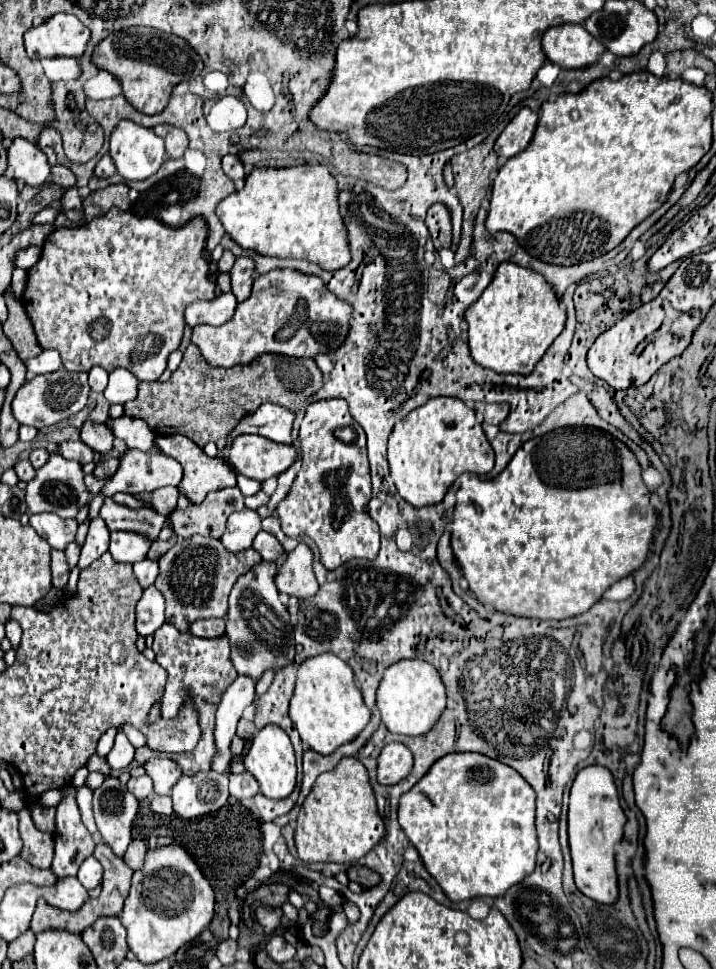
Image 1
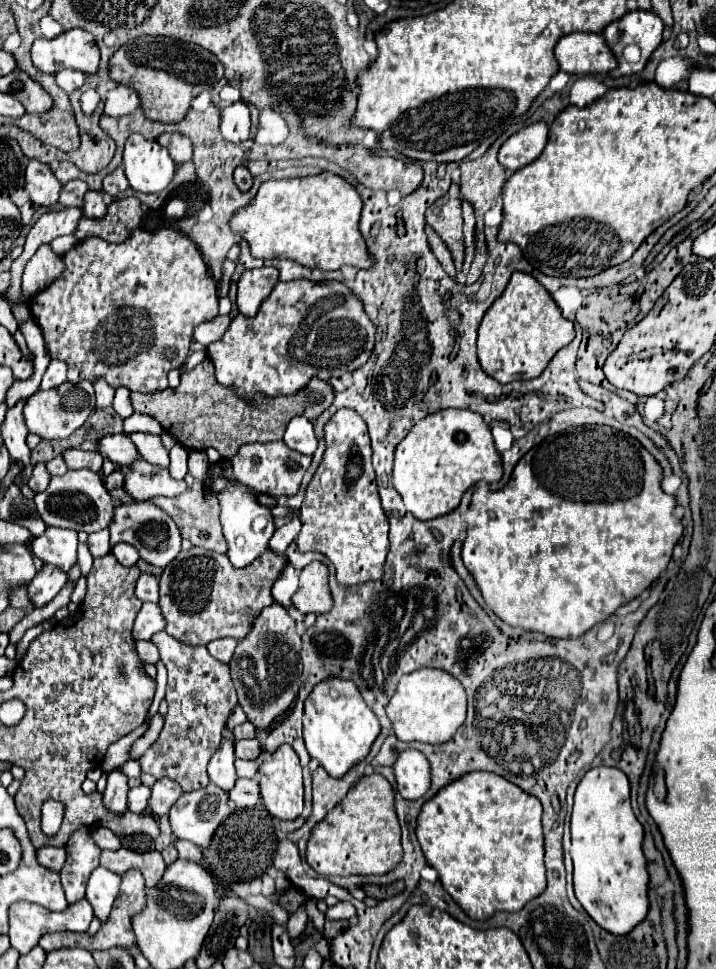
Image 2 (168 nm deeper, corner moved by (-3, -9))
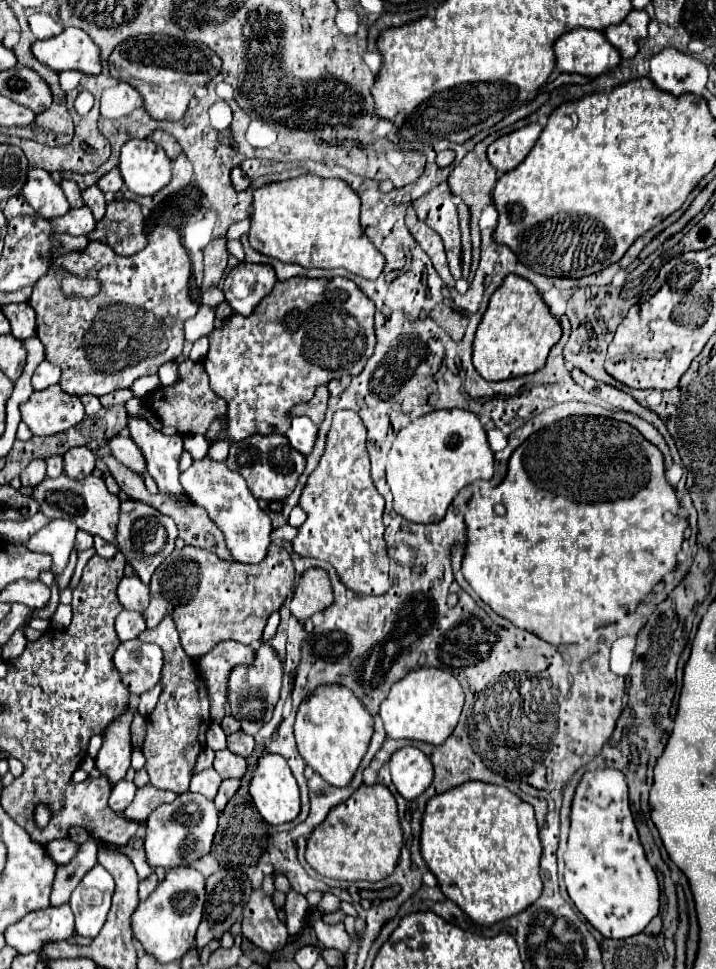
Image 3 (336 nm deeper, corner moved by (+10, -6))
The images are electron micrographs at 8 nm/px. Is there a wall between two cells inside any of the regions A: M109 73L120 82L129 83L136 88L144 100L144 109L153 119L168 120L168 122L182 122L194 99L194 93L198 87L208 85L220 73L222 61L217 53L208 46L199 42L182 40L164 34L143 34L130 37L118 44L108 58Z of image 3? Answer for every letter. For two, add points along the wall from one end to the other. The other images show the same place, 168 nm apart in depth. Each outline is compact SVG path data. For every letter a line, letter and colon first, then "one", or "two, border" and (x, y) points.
A: one

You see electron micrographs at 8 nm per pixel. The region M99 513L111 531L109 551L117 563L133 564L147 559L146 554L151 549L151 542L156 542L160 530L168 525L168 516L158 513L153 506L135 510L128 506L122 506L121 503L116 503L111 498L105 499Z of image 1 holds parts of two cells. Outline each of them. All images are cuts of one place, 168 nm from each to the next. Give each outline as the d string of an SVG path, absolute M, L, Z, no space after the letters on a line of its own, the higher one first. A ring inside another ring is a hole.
M106 498L99 516L106 522L109 531L128 531L140 534L156 542L160 530L168 525L168 516L158 513L153 506L132 509Z
M113 531L109 551L117 563L137 563L146 558L151 549L150 539L128 531Z

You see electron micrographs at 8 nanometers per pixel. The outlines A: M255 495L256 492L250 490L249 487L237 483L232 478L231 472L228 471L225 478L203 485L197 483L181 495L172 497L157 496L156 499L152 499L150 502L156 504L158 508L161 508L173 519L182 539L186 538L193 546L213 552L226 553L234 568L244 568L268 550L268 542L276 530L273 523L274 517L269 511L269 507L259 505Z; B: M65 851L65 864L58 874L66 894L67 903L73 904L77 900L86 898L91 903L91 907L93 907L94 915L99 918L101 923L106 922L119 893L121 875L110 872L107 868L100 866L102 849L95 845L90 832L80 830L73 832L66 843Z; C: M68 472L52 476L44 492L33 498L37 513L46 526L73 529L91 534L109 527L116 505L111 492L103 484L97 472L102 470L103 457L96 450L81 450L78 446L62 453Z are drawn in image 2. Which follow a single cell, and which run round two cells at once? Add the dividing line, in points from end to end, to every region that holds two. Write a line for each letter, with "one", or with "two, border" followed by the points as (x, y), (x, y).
A: two, border (202, 486), (209, 490), (218, 500), (220, 506), (219, 520), (225, 538), (226, 552)
B: two, border (99, 865), (88, 876), (85, 884), (86, 897)
C: two, border (68, 469), (87, 468), (96, 472)

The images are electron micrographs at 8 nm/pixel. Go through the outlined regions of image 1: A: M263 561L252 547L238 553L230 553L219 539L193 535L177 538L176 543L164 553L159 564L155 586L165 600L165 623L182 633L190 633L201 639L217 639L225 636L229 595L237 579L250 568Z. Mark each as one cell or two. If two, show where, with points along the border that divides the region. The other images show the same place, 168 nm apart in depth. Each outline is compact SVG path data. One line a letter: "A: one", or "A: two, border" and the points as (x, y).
A: two, border (224, 618), (210, 617), (196, 620), (189, 627), (189, 632)

